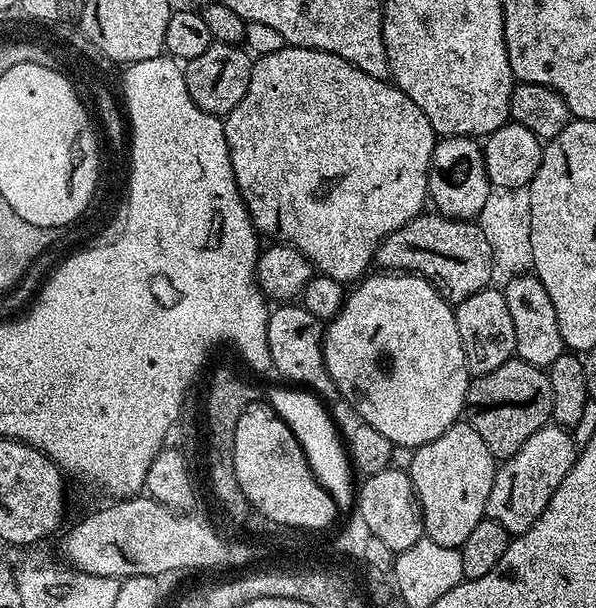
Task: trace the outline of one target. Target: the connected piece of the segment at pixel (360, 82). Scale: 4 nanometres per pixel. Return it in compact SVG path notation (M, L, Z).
M286 45L280 51L272 55L258 57L252 67L252 79L248 83L248 91L240 103L231 113L224 118L226 126L226 142L230 148L232 159L232 171L238 190L242 192L242 198L246 200L246 209L254 221L254 228L259 234L270 236L270 239L278 239L283 233L289 244L295 245L314 266L315 270L323 277L331 277L343 283L354 283L367 272L366 269L374 261L374 253L378 245L392 231L404 227L411 219L423 212L428 201L430 187L430 160L434 154L436 134L432 123L428 123L428 115L404 95L398 86L381 77L373 77L360 67L340 59L340 55L332 55L328 51L319 49L306 49L303 45Z

